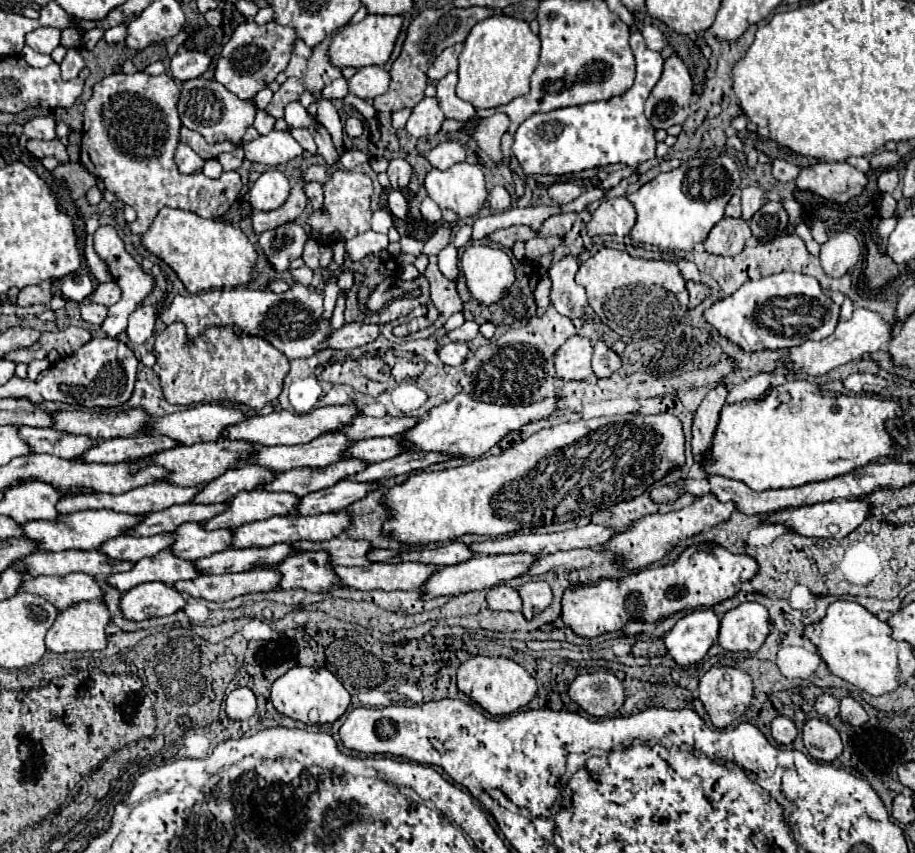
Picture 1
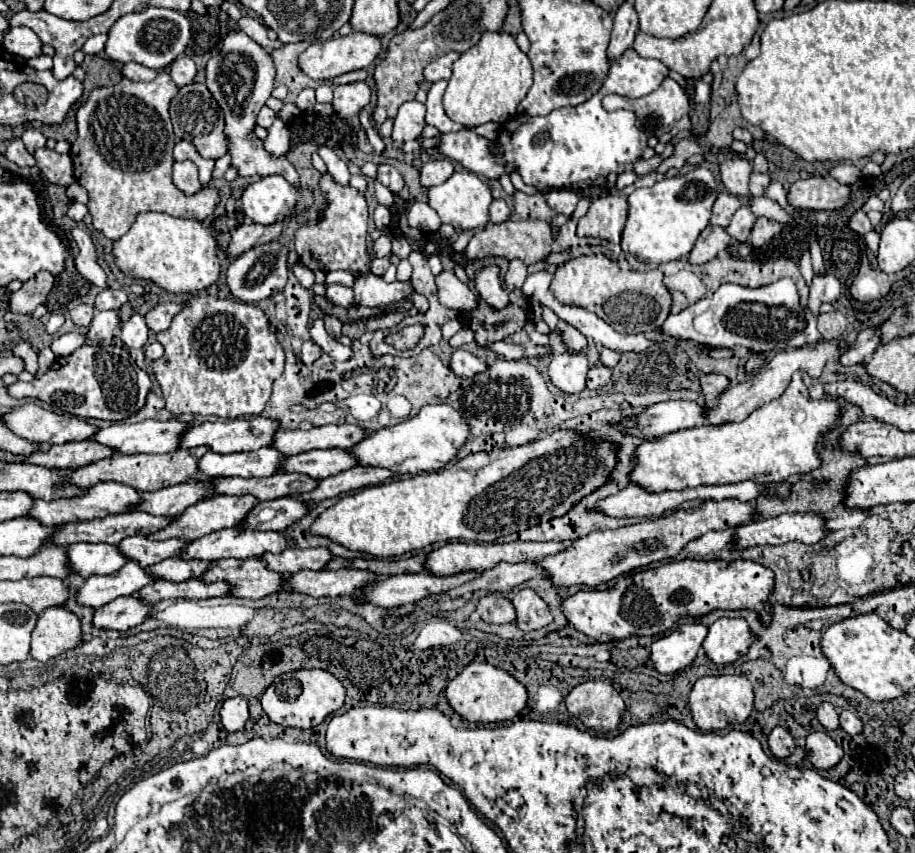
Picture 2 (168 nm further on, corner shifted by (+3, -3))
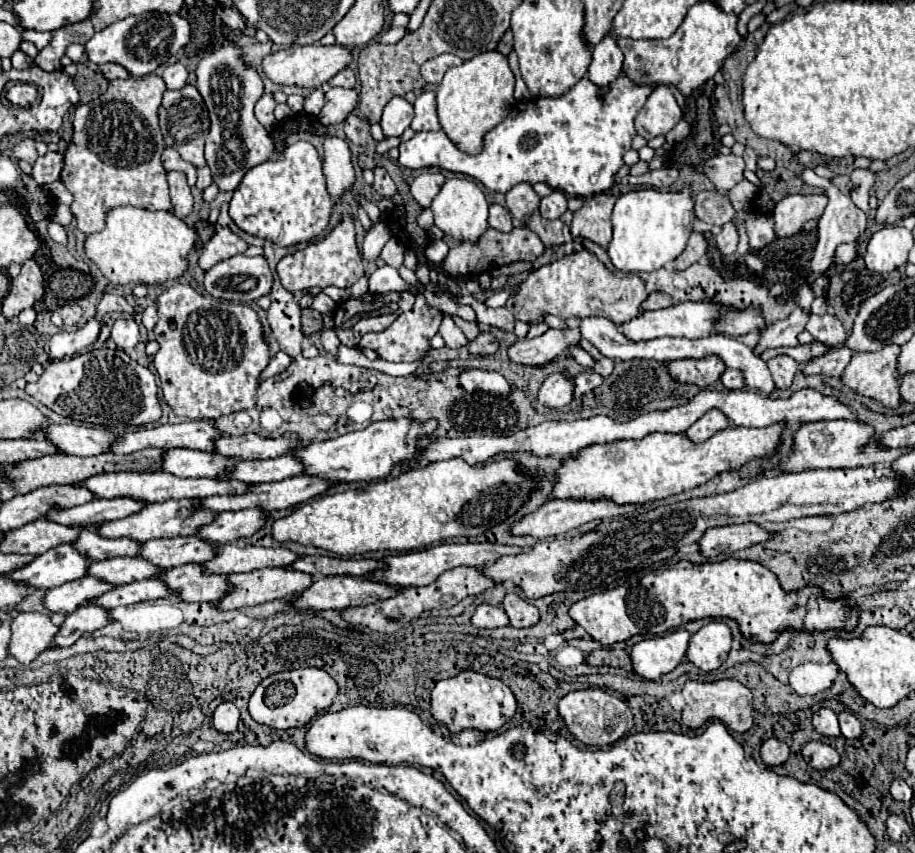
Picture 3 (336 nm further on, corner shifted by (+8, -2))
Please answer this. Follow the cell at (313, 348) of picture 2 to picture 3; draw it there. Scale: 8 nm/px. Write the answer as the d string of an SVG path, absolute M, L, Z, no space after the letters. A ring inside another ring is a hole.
M278 352L278 354L274 354L272 362L268 364L268 370L264 370L264 374L260 376L260 380L264 380L264 378L270 378L270 376L276 376L276 374L284 372L292 362L294 362L294 358L292 358L292 356L288 356L286 352Z

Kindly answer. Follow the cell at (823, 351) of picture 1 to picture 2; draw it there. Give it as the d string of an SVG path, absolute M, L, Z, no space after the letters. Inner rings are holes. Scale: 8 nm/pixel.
M821 341L821 343L817 343L813 349L801 347L801 349L783 351L783 353L779 353L779 355L775 355L775 357L773 357L769 363L765 363L765 367L761 367L755 375L747 377L745 383L737 383L737 385L733 385L733 387L729 387L729 389L721 395L717 407L713 407L713 409L709 411L707 423L709 423L709 425L725 425L725 423L733 423L733 421L743 421L743 419L745 419L749 413L753 413L757 407L761 407L761 405L773 401L773 399L777 399L777 397L785 391L785 387L787 387L787 383L791 381L791 375L793 375L795 371L807 371L811 377L819 377L821 371L823 371L823 367L825 367L825 363L827 363L827 359L839 357L839 355L841 355L841 353L839 353L839 345L837 345L837 343L831 343L831 341Z

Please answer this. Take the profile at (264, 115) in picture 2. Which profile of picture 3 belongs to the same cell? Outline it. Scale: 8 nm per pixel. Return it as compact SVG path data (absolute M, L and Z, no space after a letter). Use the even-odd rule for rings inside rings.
M264 92L264 96L256 102L256 108L254 108L254 112L256 112L256 118L258 118L258 122L266 128L266 130L272 130L272 126L274 126L274 106L276 106L276 102L274 102L274 98L272 98L272 94L270 92Z

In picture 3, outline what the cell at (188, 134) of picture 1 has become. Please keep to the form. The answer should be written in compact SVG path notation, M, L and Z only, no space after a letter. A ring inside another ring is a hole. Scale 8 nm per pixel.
M166 148L164 150L164 154L162 154L162 164L164 164L164 168L166 170L180 170L180 172L184 172L186 176L188 176L188 184L190 186L194 186L196 184L196 166L192 166L190 162L186 162L186 160L182 160L182 156L178 154L178 150L176 148Z

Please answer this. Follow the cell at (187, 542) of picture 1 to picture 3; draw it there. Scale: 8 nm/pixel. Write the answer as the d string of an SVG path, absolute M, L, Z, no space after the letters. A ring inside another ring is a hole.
M84 530L80 542L74 542L78 550L84 550L92 560L108 560L116 556L140 556L142 544L132 538L104 538L98 532Z

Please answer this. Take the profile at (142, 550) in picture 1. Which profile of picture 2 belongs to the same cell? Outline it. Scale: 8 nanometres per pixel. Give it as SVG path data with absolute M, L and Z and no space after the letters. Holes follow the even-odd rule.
M73 543L67 547L67 565L71 575L81 579L115 573L125 563L127 559L117 551L117 547L107 543Z

